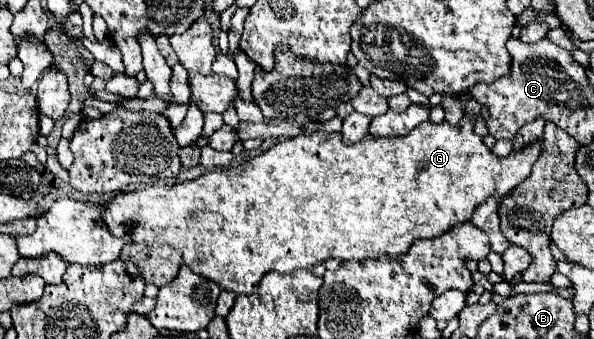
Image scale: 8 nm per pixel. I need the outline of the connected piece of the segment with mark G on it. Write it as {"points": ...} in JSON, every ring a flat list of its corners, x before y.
{"points":[[467,113,461,117,459,123,451,125,449,121,443,123,423,123,419,125,419,129,413,129,407,137,371,137,367,135,363,141,359,143,351,143,347,145,341,137,341,133,325,133,325,131,315,131,311,135,299,135,295,139,287,139,281,141,277,145,273,145,269,151,261,153,259,157,251,159,251,161,243,161,239,167,229,167,229,169,221,169,221,171,207,171,203,175,199,175,193,181,185,181,185,183,175,183,175,185,165,185,165,187,149,187,143,191,131,191,131,193,121,193,117,195,113,201,109,201,105,205,107,213,103,215,103,221,107,221,107,227,111,229,111,233,115,235,123,235,123,225,125,223,133,223,131,229,131,243,127,243,123,247,121,259,127,265,127,273,131,277,143,277,147,283,153,283,157,287,163,287,167,283,171,283,179,271,179,267,183,263,187,263,195,273,215,281,219,287,233,291,233,293,255,293,257,285,261,281,261,277,267,271,279,271,279,273,291,273,295,269,311,269,313,265,337,257,343,261,351,261,351,259,377,259,381,255,391,255,391,257,399,257,403,253,407,253,407,249,411,247,411,243,415,239,421,237,439,237,443,231,451,229,451,225,459,225,463,221,471,219,471,213,477,205,485,203,489,197,503,197,507,195,513,187,517,187,521,181,525,181,531,175,531,169,543,149,541,141,531,141,531,145,525,145,521,151,511,151,507,157,497,157,485,143,483,139,475,133,475,117,467,117]]}

